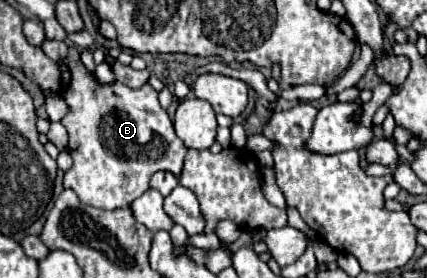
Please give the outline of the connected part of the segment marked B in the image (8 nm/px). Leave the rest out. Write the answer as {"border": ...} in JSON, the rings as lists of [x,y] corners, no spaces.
{"border":[[[70,49],[68,57],[60,61],[62,67],[62,97],[70,113],[62,119],[68,129],[68,151],[74,165],[64,175],[64,187],[72,189],[84,205],[98,209],[128,207],[138,199],[156,171],[170,171],[176,177],[184,165],[184,143],[176,137],[168,113],[158,103],[158,93],[144,85],[142,89],[128,89],[122,83],[102,85],[86,71],[80,61],[80,51]]]}

